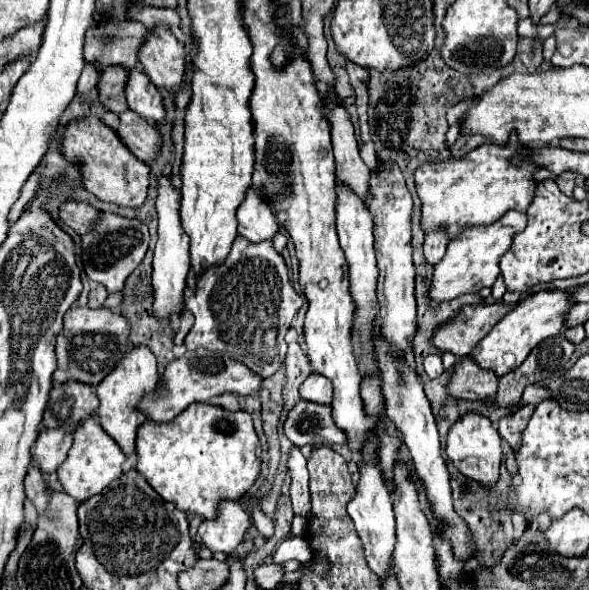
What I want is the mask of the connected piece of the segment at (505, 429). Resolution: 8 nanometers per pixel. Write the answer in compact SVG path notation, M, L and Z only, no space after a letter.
M525 405L521 407L517 413L513 415L507 415L499 421L499 433L501 433L501 439L509 443L509 447L515 451L519 449L521 445L521 433L527 425L527 421L531 419L531 413L535 411L535 405Z

